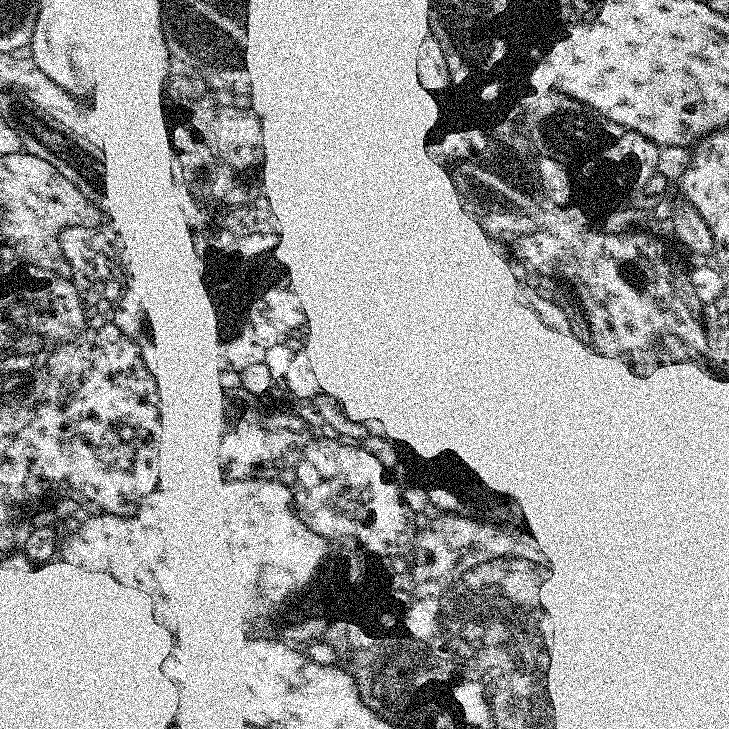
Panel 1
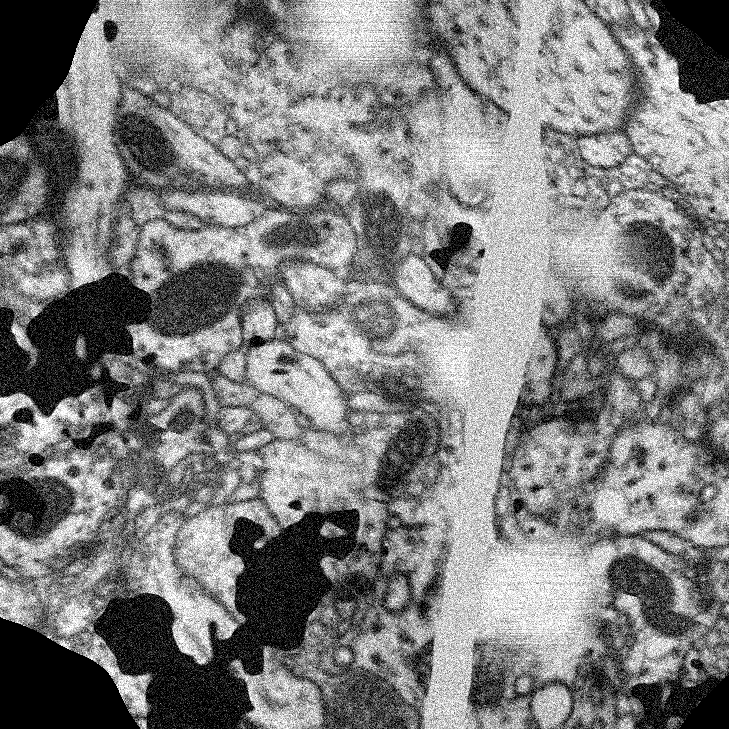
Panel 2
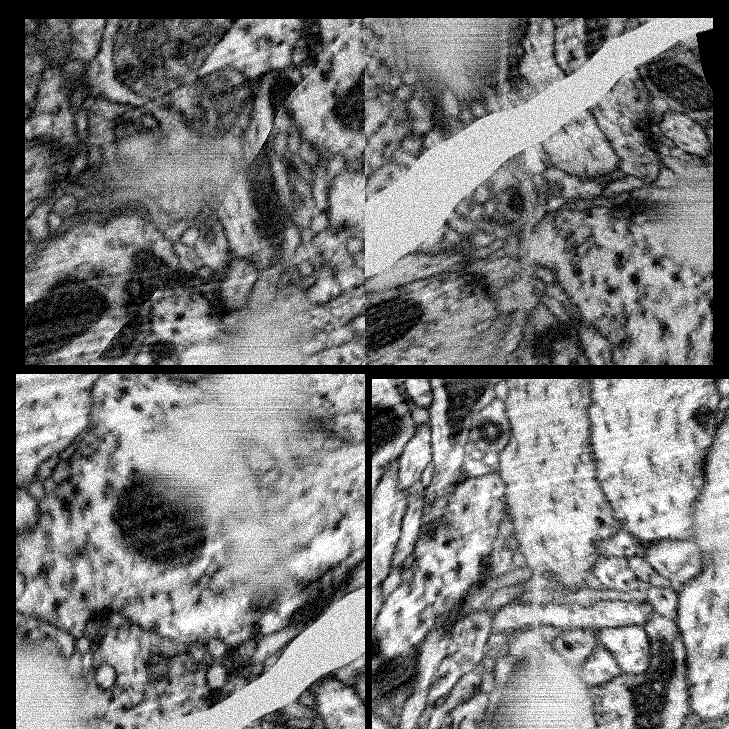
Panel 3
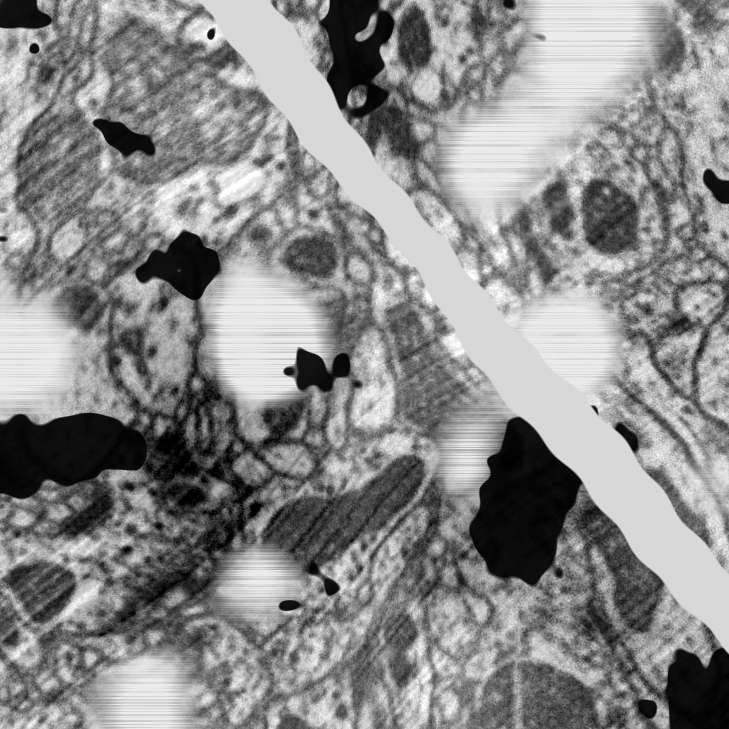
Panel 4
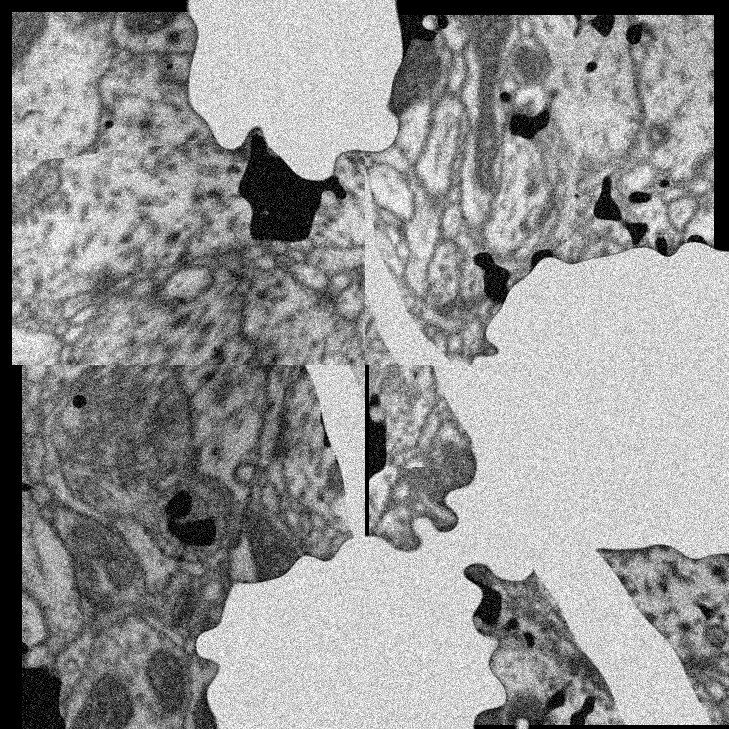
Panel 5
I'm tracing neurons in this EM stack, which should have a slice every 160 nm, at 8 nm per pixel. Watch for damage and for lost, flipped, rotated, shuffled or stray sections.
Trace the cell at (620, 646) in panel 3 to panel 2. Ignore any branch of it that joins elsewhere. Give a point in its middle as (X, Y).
(602, 151)

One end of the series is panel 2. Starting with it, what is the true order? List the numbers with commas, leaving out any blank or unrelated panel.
2, 4, 1, 5, 3

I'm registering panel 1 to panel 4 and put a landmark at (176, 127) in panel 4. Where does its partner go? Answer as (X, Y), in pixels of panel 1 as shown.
(497, 618)

